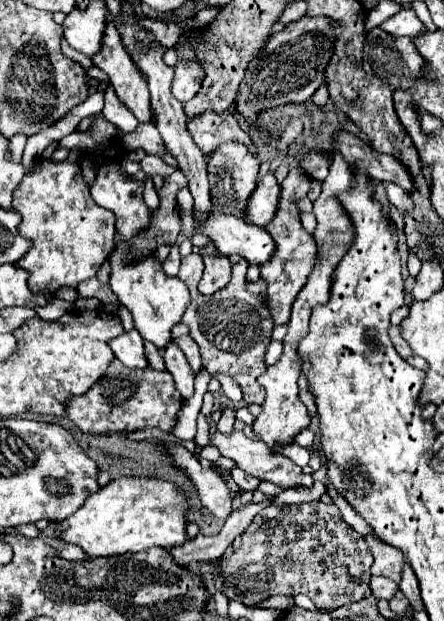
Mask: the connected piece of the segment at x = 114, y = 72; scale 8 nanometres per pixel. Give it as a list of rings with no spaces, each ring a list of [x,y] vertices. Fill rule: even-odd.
[[[112,16],[106,18],[106,44],[102,44],[102,52],[98,52],[98,56],[92,56],[92,64],[108,74],[118,98],[130,108],[130,112],[138,118],[138,122],[150,122],[152,110],[150,110],[150,92],[148,92],[146,80],[140,74],[140,70],[136,68],[136,64],[132,62],[132,56],[126,52]]]

